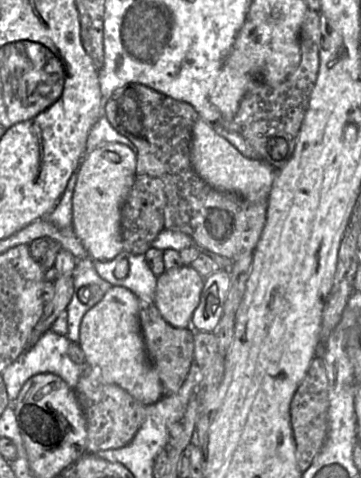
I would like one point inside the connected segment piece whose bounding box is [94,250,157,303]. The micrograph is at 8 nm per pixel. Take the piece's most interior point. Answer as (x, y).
(131, 271)

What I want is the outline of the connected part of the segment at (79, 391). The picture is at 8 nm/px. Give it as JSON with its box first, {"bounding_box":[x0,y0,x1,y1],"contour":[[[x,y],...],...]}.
{"bounding_box":[75,366,146,453],"contour":[[[86,366],[75,388],[75,395],[82,409],[87,431],[86,451],[97,453],[128,445],[142,425],[146,405],[134,399],[115,384],[105,384],[98,368]]]}

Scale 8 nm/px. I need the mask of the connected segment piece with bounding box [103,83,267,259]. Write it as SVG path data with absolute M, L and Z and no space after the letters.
M136 83L118 88L104 101L104 118L135 147L136 175L149 175L164 183L165 229L187 234L199 248L230 259L253 251L266 223L267 198L249 202L213 188L196 173L190 154L193 128L200 114L194 107Z

